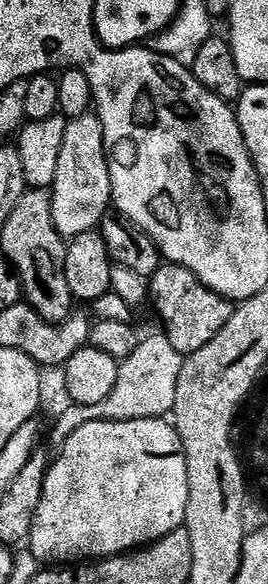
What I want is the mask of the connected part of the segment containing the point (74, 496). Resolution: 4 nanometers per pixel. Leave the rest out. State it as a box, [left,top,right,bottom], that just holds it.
[28,418,188,565]

